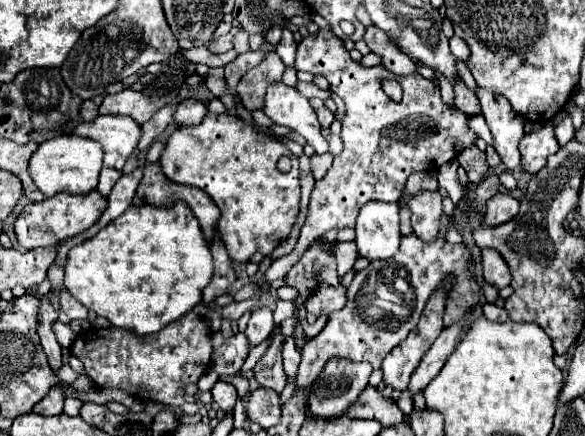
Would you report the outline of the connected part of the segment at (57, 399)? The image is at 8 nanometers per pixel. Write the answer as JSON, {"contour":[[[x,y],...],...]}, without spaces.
{"contour":[[[54,386],[44,400],[40,400],[32,412],[36,414],[42,414],[42,416],[54,416],[54,414],[60,414],[62,412],[62,406],[64,406],[64,394],[62,394],[62,388],[60,386]]]}

